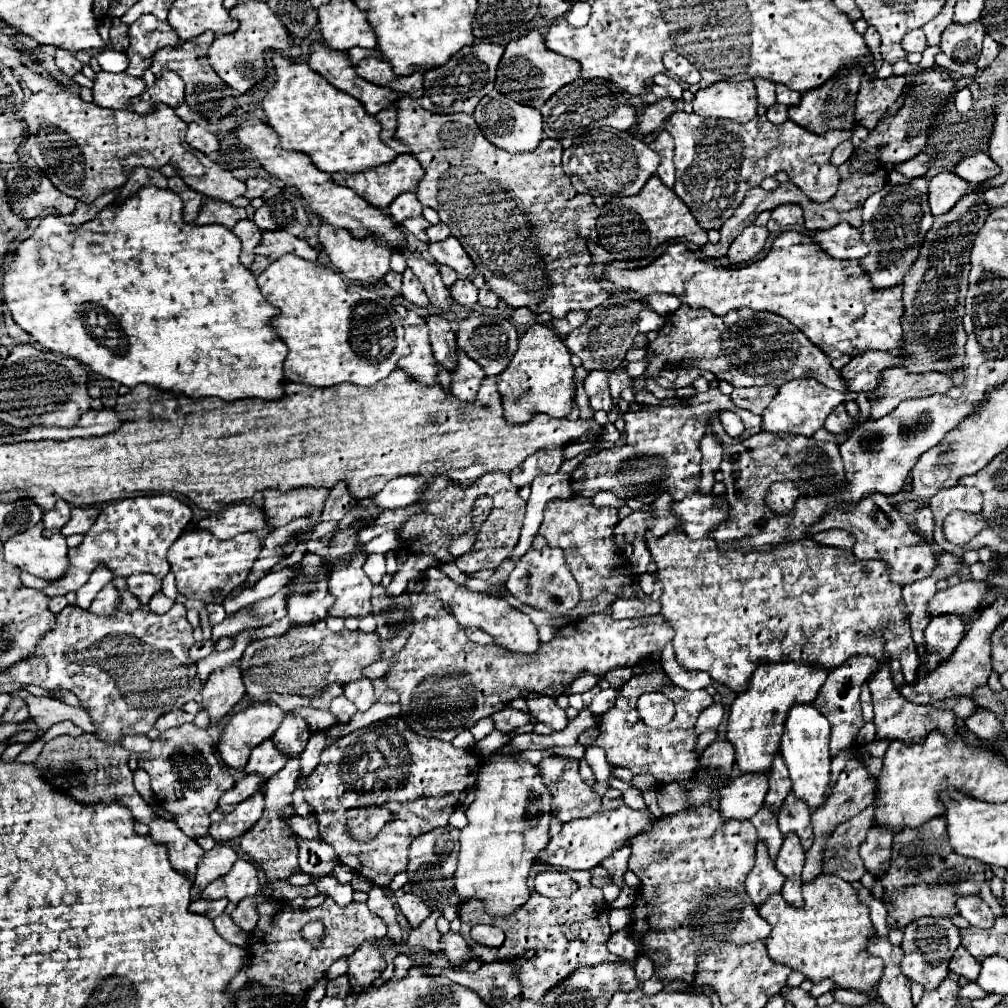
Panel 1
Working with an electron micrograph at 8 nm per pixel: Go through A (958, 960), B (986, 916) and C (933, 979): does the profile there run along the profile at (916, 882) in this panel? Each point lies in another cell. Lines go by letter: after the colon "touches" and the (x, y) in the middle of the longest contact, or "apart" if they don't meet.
A: apart
B: touches (962, 896)
C: touches (926, 916)

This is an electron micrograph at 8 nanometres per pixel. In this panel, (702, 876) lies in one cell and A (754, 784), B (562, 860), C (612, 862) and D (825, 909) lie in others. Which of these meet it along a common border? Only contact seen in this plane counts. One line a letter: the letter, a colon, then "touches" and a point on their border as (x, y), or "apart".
A: touches (730, 818)
B: touches (644, 832)
C: touches (628, 857)
D: touches (766, 921)

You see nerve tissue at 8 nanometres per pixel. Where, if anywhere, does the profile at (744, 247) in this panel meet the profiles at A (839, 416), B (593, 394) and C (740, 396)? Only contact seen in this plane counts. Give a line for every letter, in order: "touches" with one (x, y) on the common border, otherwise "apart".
A: apart
B: apart
C: apart

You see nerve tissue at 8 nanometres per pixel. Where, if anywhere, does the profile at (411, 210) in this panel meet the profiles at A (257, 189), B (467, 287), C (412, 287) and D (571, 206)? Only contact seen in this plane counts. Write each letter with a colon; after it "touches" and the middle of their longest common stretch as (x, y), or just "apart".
A: apart
B: apart
C: apart
D: touches (418, 199)

